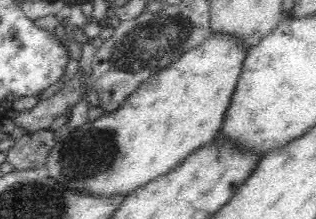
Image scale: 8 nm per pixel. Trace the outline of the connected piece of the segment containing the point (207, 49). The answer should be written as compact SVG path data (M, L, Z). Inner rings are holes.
M210 34L205 42L188 50L167 65L166 69L142 82L117 110L105 112L101 117L87 121L57 140L45 158L46 174L65 191L104 199L117 195L125 198L130 192L170 173L179 163L185 162L189 155L207 146L217 136L229 100L235 92L245 57L245 47L239 37L235 39Z

